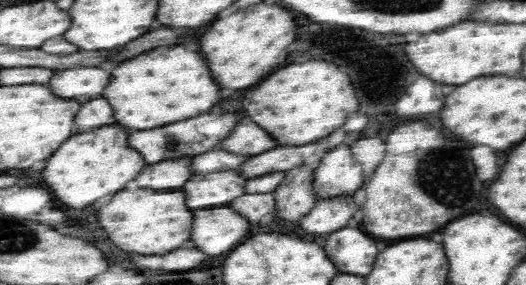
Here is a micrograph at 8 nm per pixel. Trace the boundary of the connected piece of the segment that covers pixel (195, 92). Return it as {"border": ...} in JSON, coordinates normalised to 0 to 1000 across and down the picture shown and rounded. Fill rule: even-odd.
{"border":[[[348,158],[298,165],[257,207],[234,214],[211,249],[211,291],[196,333],[215,368],[222,432],[253,460],[371,411],[375,396],[401,389],[424,354],[420,312],[405,298],[405,270],[397,270],[397,242],[390,242],[390,214],[382,214],[382,186],[356,179]]]}

